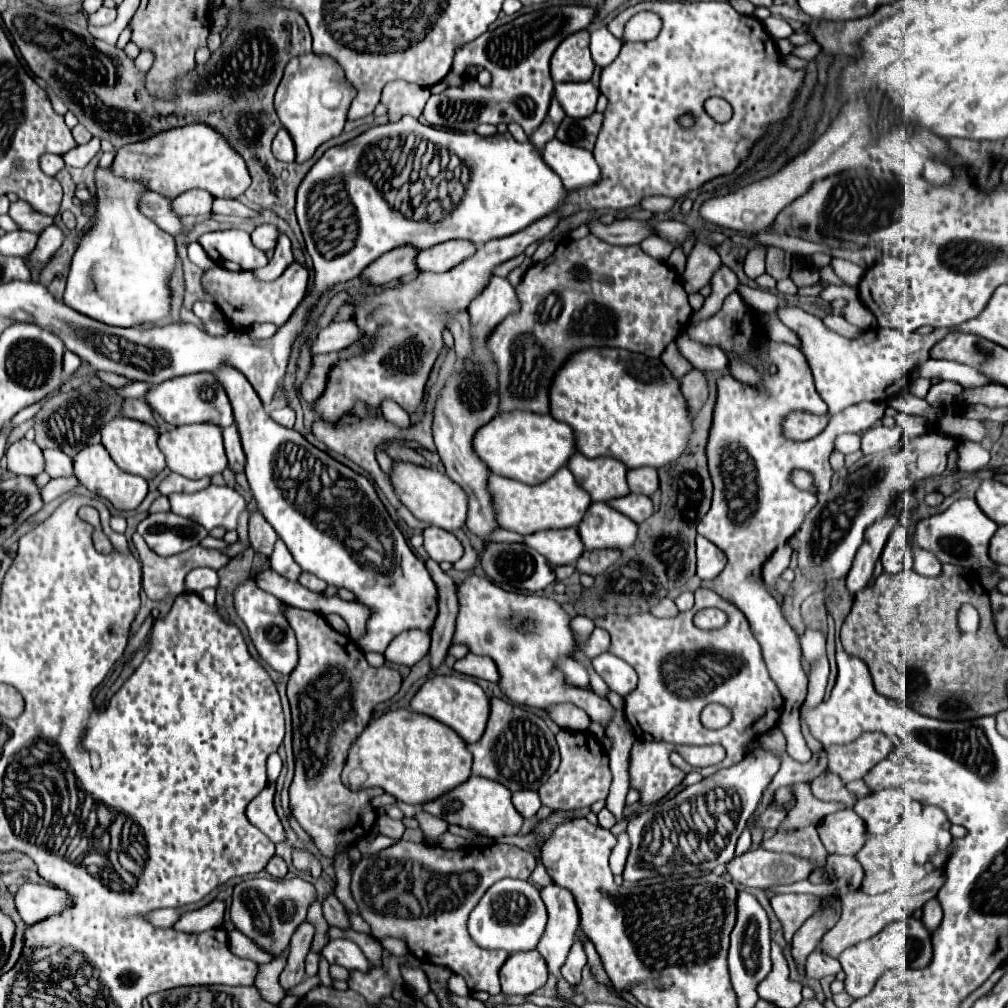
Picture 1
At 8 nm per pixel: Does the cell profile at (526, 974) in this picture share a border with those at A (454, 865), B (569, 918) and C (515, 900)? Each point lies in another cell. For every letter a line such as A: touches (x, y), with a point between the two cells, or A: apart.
A: touches (499, 972)
B: touches (544, 960)
C: touches (522, 950)

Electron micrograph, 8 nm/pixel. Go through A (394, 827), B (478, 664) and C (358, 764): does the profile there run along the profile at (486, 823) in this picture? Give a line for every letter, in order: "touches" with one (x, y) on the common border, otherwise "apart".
A: apart
B: apart
C: touches (445, 792)

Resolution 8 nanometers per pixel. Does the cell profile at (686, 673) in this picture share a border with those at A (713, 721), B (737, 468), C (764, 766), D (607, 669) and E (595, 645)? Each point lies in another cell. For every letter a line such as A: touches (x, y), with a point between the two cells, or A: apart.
A: touches (722, 706)
B: touches (762, 657)
C: touches (735, 763)
D: touches (629, 665)
E: touches (609, 635)

